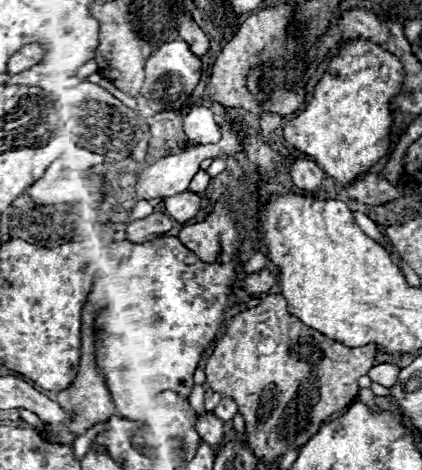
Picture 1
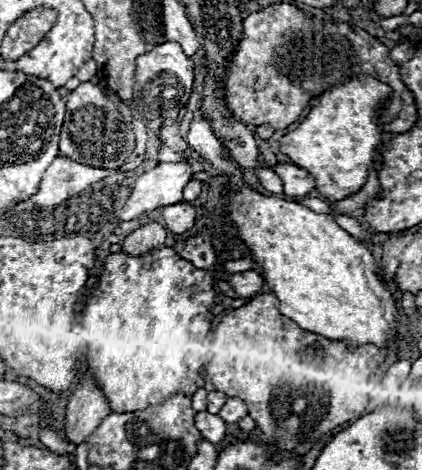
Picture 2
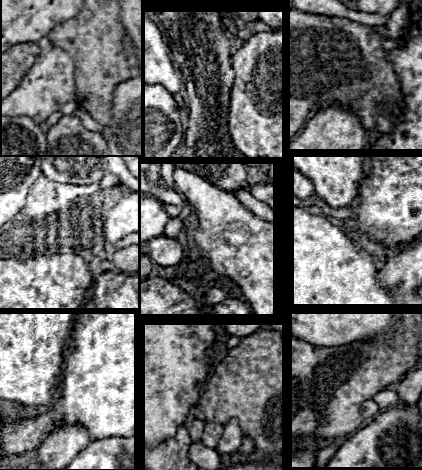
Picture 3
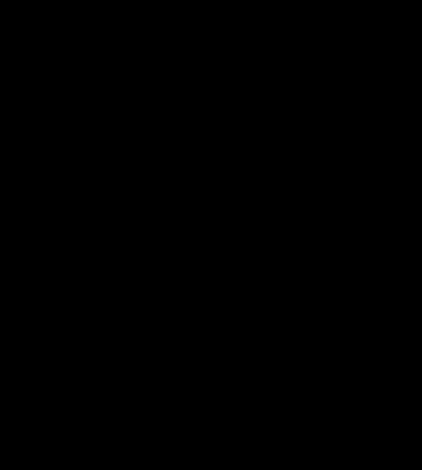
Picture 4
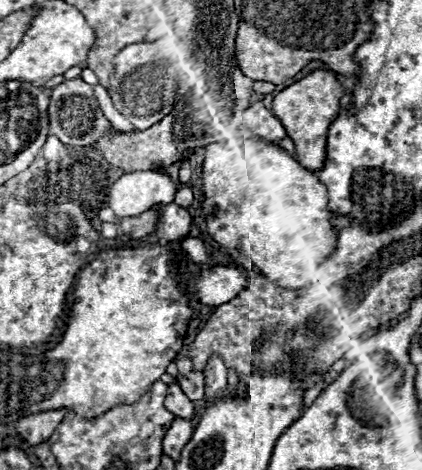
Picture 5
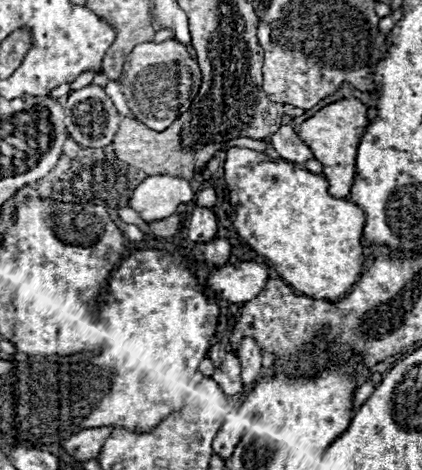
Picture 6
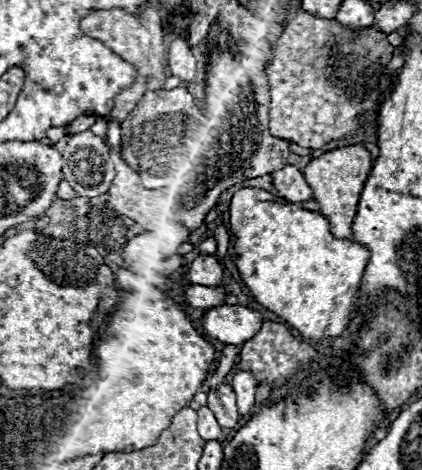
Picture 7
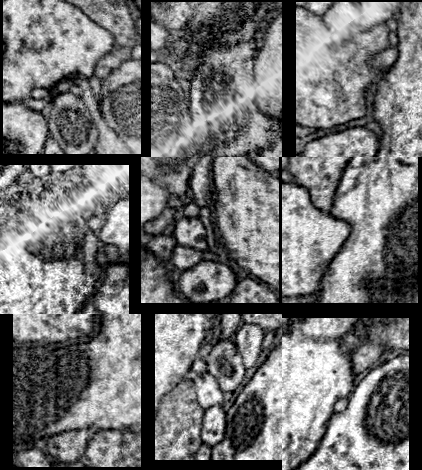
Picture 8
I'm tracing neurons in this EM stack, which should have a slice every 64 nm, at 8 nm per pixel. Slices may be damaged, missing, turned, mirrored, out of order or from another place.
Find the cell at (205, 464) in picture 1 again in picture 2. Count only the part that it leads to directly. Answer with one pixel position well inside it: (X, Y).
(202, 466)

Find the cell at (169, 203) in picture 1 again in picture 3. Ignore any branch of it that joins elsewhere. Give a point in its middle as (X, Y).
(166, 252)

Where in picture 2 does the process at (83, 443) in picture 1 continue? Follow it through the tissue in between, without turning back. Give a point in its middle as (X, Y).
(82, 452)

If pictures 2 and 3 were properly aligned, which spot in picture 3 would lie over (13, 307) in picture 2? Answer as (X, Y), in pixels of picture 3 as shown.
(6, 337)

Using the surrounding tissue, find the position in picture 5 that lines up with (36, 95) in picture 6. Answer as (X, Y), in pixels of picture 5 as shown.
(19, 88)

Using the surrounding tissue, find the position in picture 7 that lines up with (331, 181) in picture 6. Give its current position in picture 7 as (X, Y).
(337, 220)

